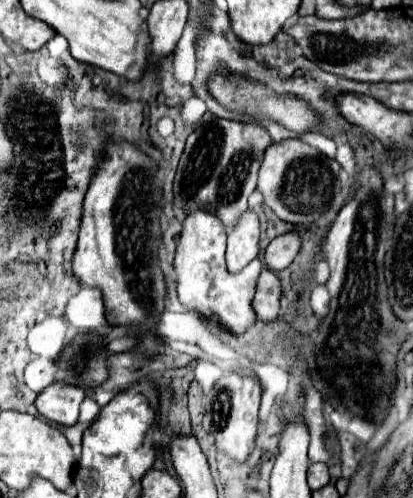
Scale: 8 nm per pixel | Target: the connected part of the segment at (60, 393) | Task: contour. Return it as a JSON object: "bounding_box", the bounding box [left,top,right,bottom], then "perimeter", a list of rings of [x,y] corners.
{"bounding_box":[36,381,84,425],"perimeter":[[[54,381],[36,397],[36,409],[54,423],[74,425],[78,421],[78,407],[84,399],[84,389]]]}

